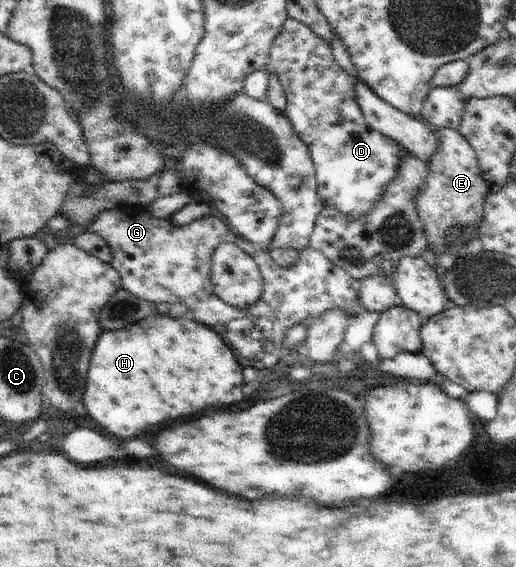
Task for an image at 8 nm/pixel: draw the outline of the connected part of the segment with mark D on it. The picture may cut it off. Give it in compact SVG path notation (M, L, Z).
M290 16L270 47L268 62L266 62L264 70L276 74L284 88L286 108L283 112L292 122L294 132L300 136L300 140L310 150L314 170L316 170L314 174L316 174L318 198L324 202L325 207L336 208L350 220L370 214L372 208L375 208L376 204L380 202L388 184L398 176L402 149L396 140L392 140L388 136L384 136L382 132L368 126L356 100L354 86L358 82L358 78L350 76L346 70L342 70L338 66L333 55L333 48L328 46L326 40L320 40L309 26Z

